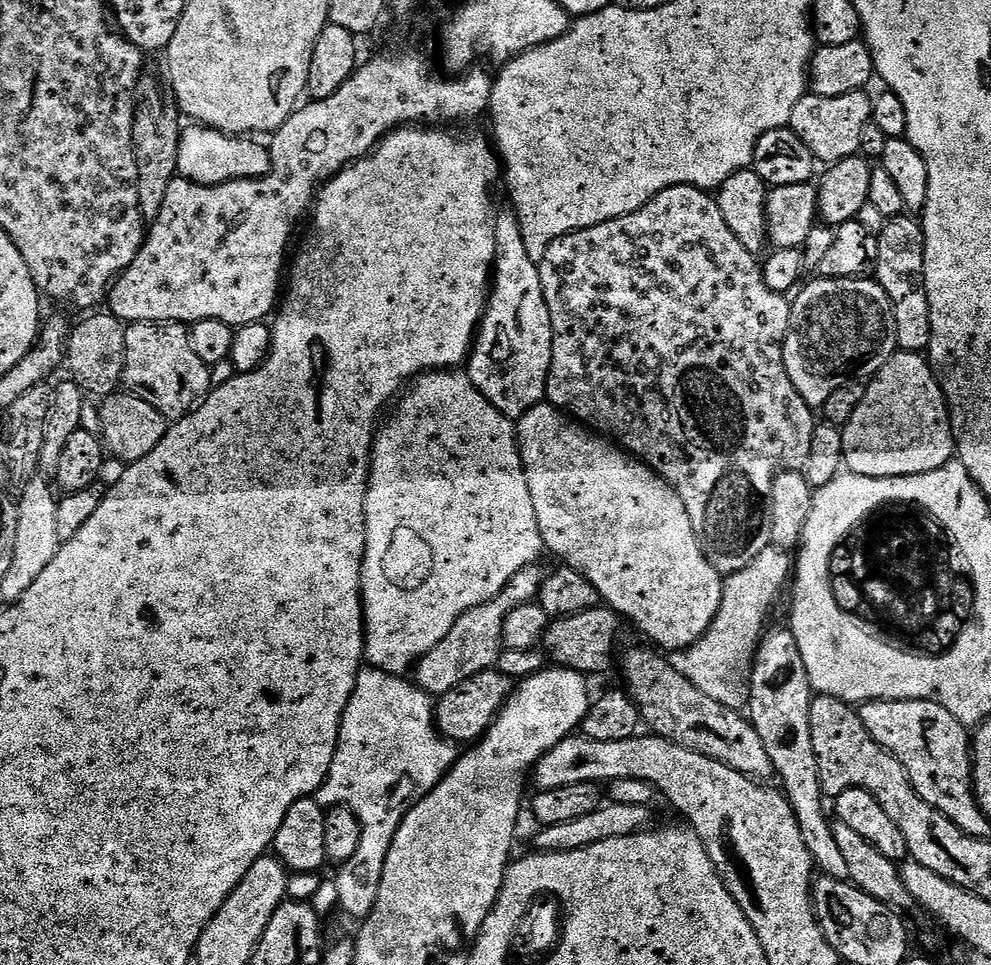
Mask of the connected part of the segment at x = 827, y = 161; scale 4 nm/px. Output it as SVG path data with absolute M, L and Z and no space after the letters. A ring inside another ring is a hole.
M867 91L838 94L838 98L805 94L798 106L794 106L791 130L798 134L798 138L802 138L802 142L806 142L806 146L810 146L821 165L831 166L857 155L860 152L862 130L866 130L866 126L874 120L872 100L868 95Z

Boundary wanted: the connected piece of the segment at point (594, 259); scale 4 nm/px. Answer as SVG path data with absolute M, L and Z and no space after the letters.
M670 186L670 190L662 190L662 194L658 194L650 202L646 202L646 206L634 210L634 214L619 216L610 222L583 228L577 232L571 232L561 240L555 240L546 250L544 259L539 261L539 265L542 294L546 298L546 306L550 310L550 322L552 323L552 361L548 375L547 403L560 409L571 419L595 430L599 435L619 444L624 451L632 453L636 459L644 461L648 467L653 468L682 498L682 506L686 506L686 514L690 514L690 526L694 526L694 534L698 538L705 556L720 573L737 572L744 569L745 566L750 566L750 562L754 562L754 558L758 558L758 554L762 554L762 550L769 548L772 543L770 538L770 490L774 490L774 478L782 470L803 469L804 463L810 458L810 438L814 438L814 430L818 423L817 417L812 417L815 416L814 409L804 401L802 394L798 394L798 390L794 390L794 382L790 382L790 374L786 374L784 343L792 317L792 305L789 297L779 296L774 290L770 290L770 286L766 286L761 261L754 254L750 254L750 250L746 250L746 246L742 246L742 242L738 242L738 238L734 238L730 226L726 226L726 218L722 218L722 210L718 210L715 195L711 191L694 186Z

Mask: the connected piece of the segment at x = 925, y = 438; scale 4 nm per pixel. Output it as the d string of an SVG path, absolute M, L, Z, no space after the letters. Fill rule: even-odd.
M919 352L894 353L890 362L867 381L858 410L842 431L844 468L866 478L926 474L946 466L956 456L948 400L931 363Z

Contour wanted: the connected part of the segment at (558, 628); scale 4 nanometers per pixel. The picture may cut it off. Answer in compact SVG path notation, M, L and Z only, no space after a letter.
M597 606L553 619L544 632L542 652L557 668L569 668L585 674L604 672L612 664L616 639L620 636L620 624L622 617L607 606Z

